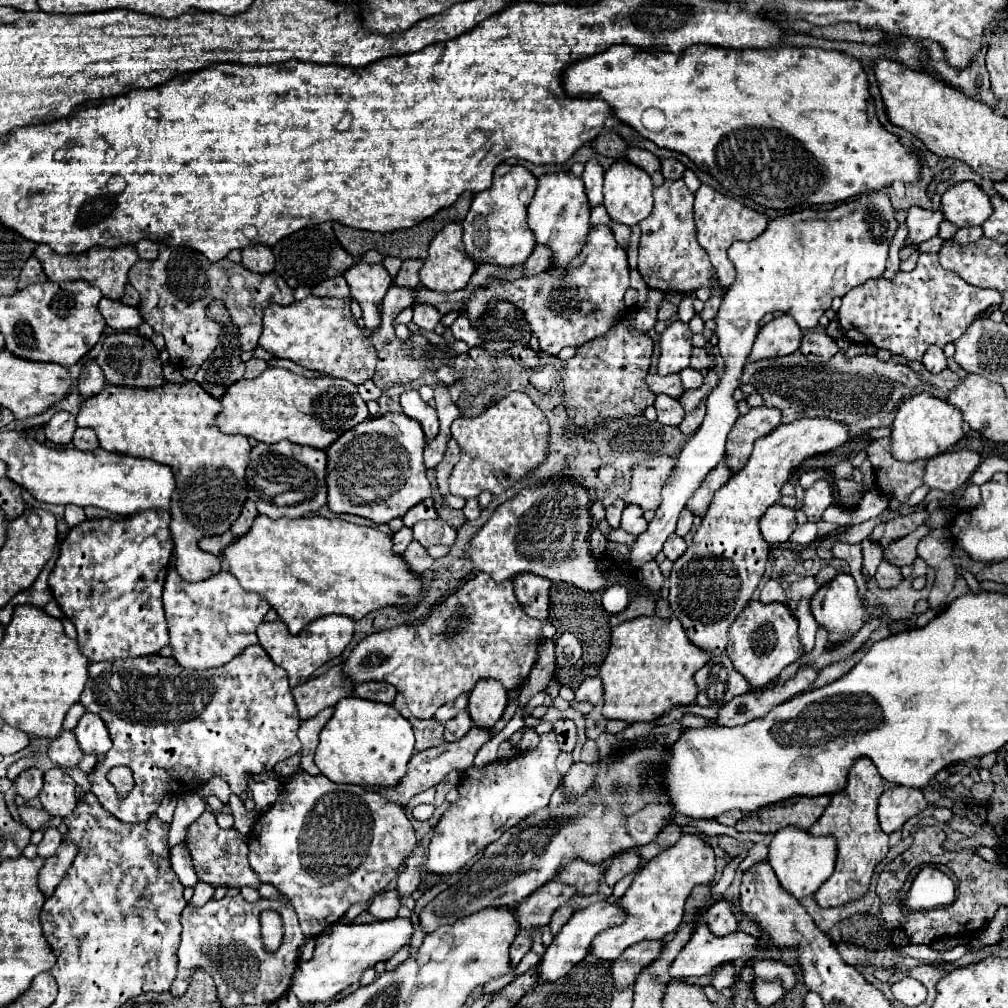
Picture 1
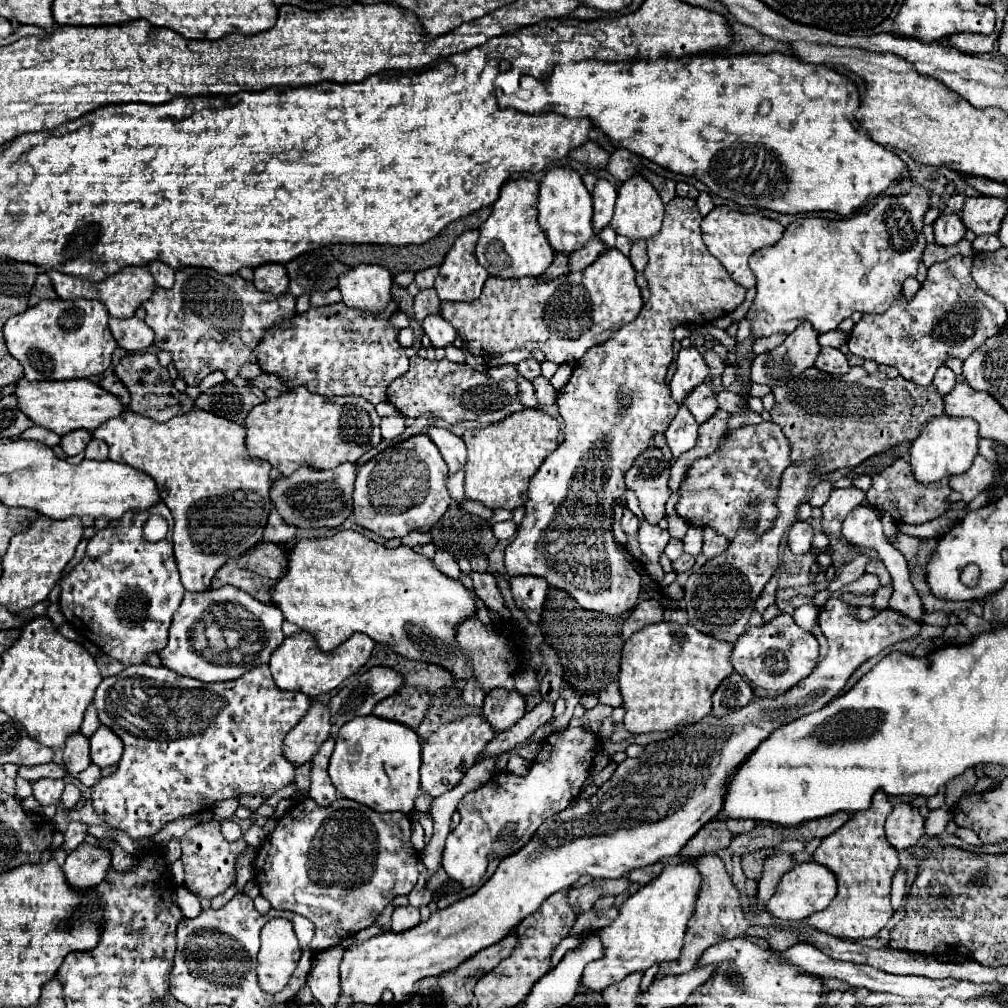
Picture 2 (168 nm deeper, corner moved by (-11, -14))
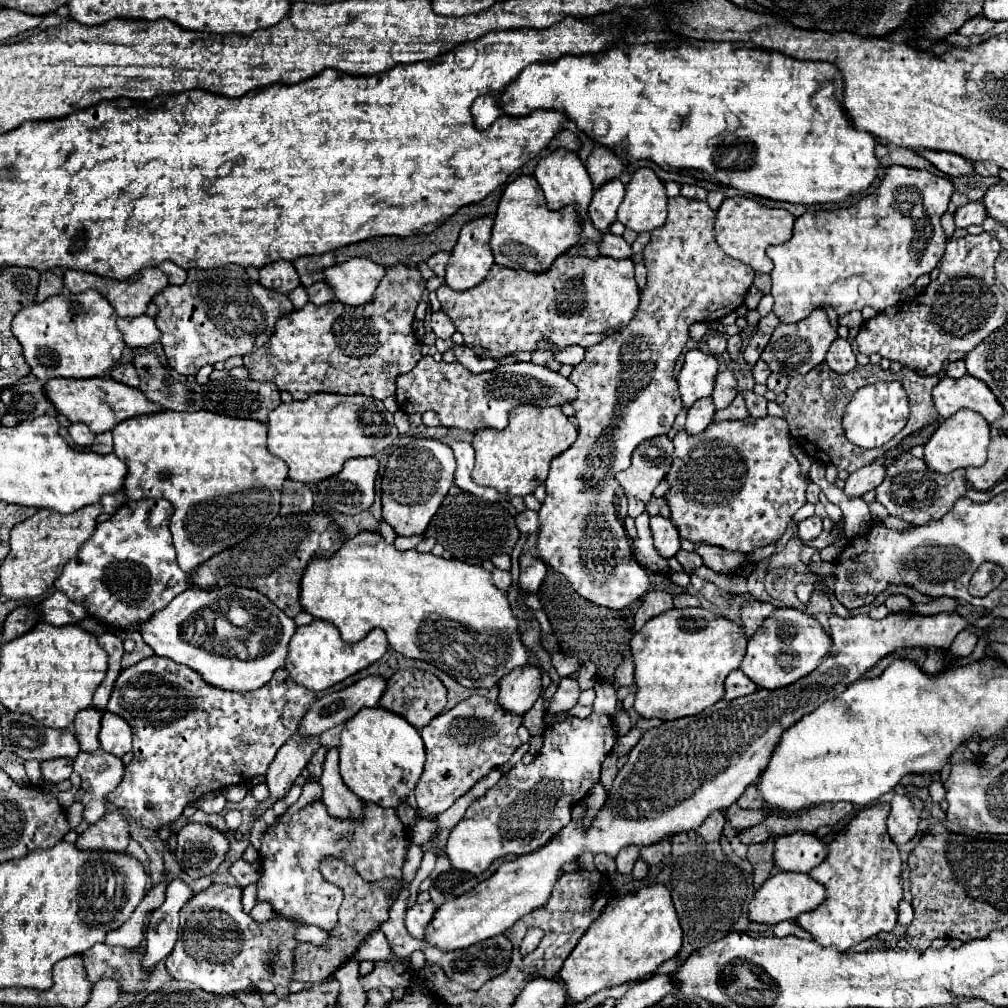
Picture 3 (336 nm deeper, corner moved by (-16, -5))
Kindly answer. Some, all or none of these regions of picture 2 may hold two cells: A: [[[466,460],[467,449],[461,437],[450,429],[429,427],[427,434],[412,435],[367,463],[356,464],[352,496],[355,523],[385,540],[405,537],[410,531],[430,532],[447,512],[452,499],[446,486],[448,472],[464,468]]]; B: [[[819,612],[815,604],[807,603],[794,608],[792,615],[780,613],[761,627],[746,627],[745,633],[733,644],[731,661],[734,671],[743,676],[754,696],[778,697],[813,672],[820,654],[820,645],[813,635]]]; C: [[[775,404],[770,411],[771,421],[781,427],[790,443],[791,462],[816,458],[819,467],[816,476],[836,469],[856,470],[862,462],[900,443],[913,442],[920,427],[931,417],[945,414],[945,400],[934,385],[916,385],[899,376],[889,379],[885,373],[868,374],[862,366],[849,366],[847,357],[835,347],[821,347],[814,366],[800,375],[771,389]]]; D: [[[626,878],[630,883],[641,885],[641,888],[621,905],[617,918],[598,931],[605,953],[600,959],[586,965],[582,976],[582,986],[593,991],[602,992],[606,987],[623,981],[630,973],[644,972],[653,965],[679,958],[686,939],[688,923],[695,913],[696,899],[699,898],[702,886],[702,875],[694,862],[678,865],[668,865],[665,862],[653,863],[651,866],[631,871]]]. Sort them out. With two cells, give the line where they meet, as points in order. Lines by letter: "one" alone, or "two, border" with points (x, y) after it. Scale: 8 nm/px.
A: two, border (426, 435), (438, 449), (447, 465), (448, 471)
B: two, border (792, 615), (794, 622), (799, 627), (812, 634)
C: two, border (814, 366), (833, 374), (842, 374), (850, 366)
D: two, border (665, 863), (659, 874), (641, 887)

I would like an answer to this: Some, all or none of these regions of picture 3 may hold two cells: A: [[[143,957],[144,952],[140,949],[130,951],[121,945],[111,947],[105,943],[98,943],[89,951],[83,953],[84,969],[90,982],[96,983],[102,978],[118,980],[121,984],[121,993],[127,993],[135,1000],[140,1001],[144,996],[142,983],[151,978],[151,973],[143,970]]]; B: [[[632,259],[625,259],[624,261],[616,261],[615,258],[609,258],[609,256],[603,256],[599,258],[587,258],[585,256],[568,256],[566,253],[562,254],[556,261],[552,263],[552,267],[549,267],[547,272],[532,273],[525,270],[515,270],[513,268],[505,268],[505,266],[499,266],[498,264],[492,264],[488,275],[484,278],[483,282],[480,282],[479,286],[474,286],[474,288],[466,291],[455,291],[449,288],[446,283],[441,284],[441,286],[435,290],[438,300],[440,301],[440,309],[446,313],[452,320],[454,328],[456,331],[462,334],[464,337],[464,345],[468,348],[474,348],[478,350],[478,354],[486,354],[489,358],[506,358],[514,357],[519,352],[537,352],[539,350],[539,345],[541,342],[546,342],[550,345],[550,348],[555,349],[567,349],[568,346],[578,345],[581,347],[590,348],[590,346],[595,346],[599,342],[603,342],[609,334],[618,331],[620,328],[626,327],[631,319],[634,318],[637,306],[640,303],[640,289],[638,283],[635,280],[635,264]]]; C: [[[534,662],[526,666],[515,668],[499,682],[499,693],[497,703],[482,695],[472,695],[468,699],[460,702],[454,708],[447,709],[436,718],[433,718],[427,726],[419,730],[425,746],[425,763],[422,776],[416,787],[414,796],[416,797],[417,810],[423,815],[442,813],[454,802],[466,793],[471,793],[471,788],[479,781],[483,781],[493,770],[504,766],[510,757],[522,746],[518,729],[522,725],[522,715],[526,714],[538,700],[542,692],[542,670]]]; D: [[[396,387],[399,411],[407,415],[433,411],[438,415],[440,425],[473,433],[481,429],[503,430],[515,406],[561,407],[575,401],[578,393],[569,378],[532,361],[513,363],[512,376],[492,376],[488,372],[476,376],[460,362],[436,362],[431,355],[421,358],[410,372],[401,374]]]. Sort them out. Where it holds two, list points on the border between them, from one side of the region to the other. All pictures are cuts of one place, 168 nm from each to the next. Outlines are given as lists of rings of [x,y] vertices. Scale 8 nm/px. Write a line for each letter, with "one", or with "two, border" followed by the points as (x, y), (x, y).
A: one
B: one
C: two, border (497, 703), (505, 709), (521, 715)
D: one

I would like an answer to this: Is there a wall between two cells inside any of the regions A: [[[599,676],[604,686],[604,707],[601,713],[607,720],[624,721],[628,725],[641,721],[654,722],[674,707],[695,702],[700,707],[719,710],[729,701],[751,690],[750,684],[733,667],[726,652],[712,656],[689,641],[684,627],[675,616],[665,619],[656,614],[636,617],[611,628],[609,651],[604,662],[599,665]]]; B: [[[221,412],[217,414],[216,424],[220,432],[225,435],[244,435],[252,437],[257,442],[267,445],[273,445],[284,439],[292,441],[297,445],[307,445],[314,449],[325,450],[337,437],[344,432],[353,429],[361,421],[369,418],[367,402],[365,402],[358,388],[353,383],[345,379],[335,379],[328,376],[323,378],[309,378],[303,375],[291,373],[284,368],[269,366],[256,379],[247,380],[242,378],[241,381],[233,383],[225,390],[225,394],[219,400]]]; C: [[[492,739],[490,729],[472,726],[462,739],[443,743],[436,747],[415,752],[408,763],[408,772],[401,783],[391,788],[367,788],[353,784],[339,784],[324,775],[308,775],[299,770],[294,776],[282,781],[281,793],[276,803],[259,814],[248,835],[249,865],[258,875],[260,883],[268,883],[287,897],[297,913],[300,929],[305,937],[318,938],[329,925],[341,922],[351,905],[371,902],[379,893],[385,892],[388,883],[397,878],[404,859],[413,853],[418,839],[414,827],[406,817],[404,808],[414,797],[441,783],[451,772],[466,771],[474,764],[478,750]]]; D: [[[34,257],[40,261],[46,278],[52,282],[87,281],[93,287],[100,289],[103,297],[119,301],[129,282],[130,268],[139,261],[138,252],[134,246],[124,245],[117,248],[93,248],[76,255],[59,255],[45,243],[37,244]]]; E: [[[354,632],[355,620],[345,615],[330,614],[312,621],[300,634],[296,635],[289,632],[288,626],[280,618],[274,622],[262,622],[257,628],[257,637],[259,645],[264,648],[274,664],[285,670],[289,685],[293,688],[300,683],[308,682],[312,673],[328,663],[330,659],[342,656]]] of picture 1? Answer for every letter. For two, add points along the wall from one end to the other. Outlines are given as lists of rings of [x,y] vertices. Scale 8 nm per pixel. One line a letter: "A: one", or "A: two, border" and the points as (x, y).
A: two, border (712, 657), (693, 675), (697, 687), (695, 701)
B: one
C: two, border (375, 789), (389, 800), (404, 807)
D: one
E: one

